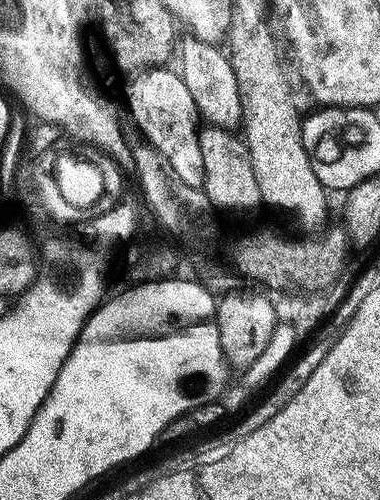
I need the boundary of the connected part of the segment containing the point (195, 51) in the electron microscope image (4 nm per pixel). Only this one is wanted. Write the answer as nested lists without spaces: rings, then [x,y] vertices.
[[[193,37],[186,39],[180,47],[180,74],[199,107],[201,116],[211,126],[230,132],[239,130],[243,126],[243,109],[231,58],[217,45],[207,44]]]

